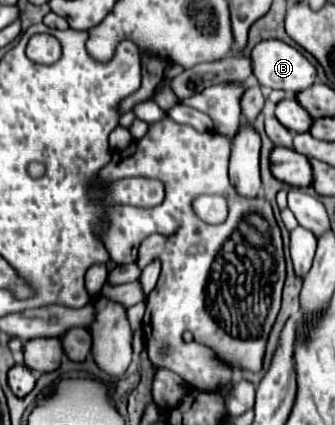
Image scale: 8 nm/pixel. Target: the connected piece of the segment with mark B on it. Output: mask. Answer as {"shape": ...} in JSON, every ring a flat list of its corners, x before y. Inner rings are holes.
{"shape":[[262,41,252,49,252,69,262,87,296,95,316,81,316,67,284,41]]}

